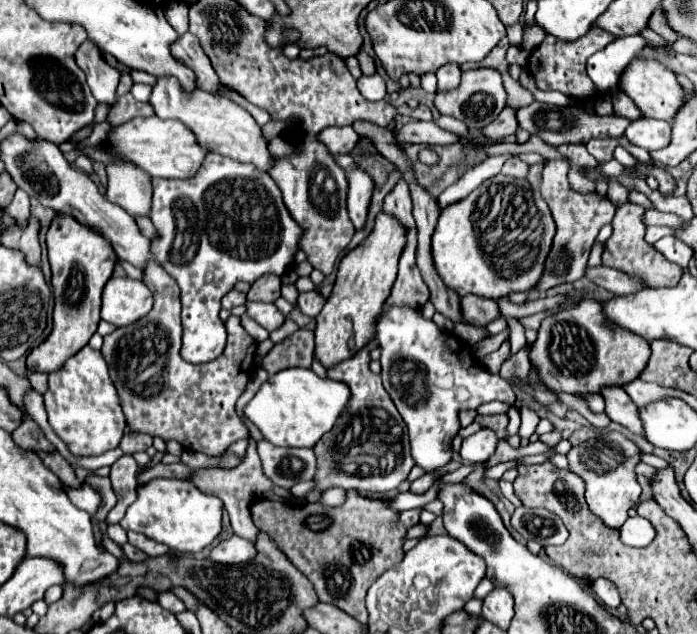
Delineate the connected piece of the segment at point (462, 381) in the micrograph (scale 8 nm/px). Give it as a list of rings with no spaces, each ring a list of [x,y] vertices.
[[[410,307],[388,309],[388,313],[376,325],[376,339],[380,341],[380,349],[382,349],[380,363],[382,363],[384,389],[392,397],[398,413],[402,415],[408,427],[412,459],[426,473],[434,473],[440,467],[444,467],[448,461],[452,461],[452,439],[460,429],[460,421],[458,421],[460,409],[476,409],[478,405],[494,399],[506,401],[510,405],[514,405],[516,401],[516,391],[506,379],[494,373],[486,373],[486,369],[482,369],[480,363],[474,363],[474,355],[470,347],[466,349],[464,343],[460,345],[460,341],[456,341],[452,335],[442,333],[434,321],[424,319],[422,313],[416,309]]]

